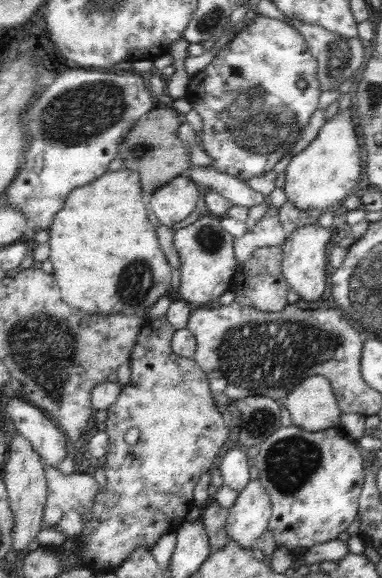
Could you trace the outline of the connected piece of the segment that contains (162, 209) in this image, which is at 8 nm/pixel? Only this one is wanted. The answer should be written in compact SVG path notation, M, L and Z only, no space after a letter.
M176 177L153 195L150 209L162 224L179 227L198 216L201 187L191 177Z

